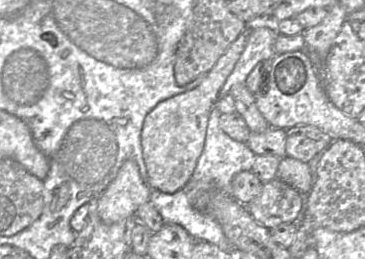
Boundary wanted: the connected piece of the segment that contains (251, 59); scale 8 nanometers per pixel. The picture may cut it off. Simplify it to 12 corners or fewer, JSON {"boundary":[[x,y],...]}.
{"boundary":[[272,17],[246,23],[244,51],[218,99],[244,84],[255,66],[272,61],[280,35]]}

